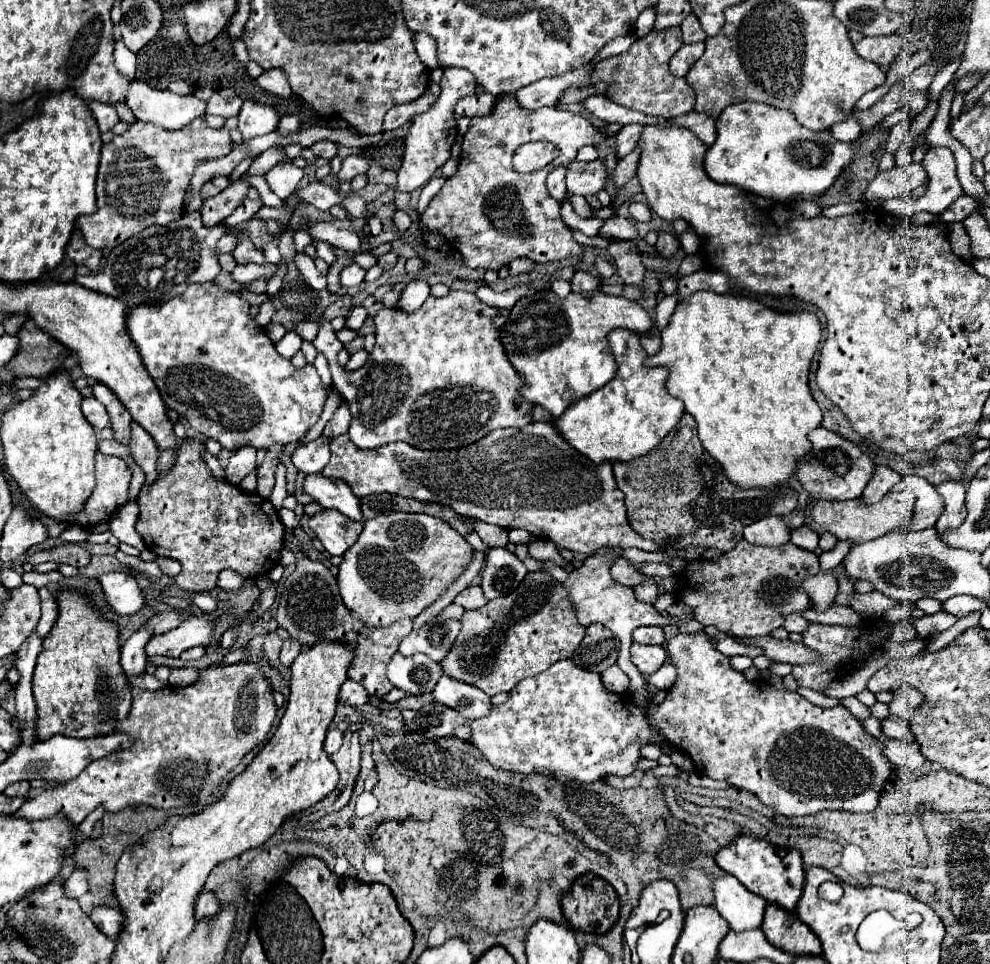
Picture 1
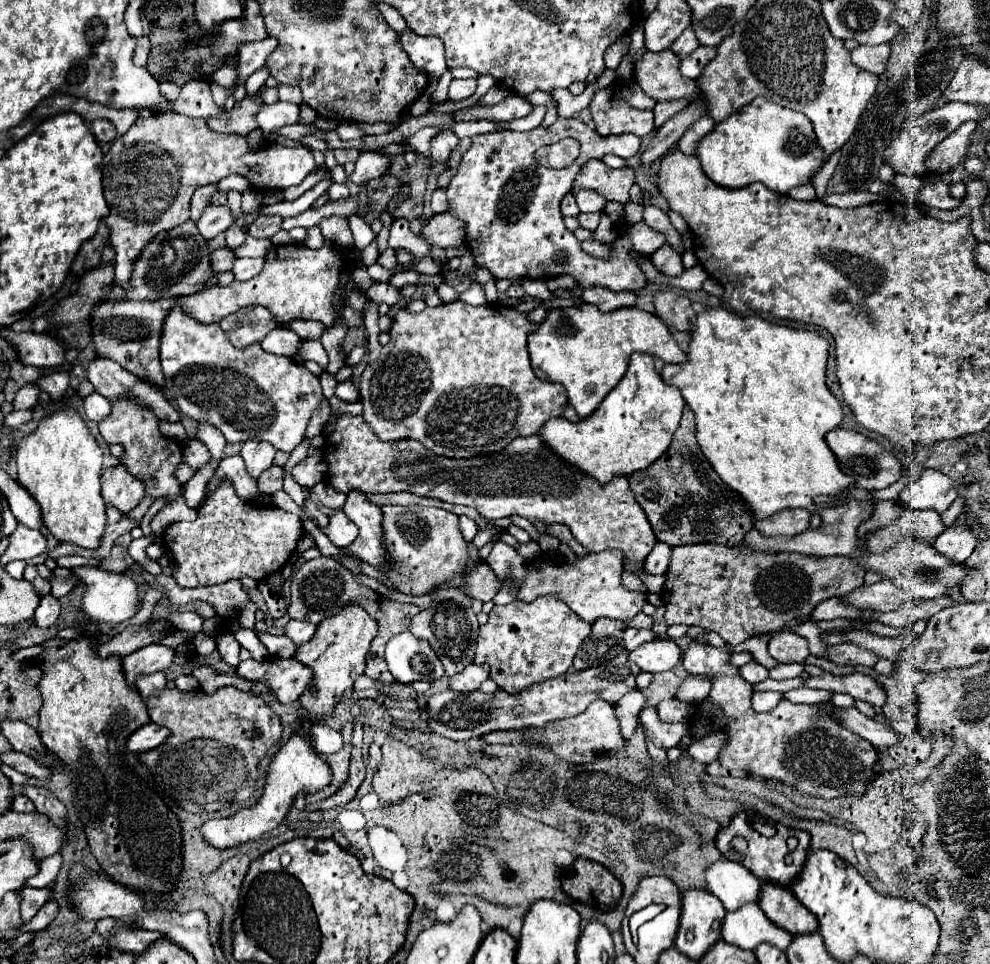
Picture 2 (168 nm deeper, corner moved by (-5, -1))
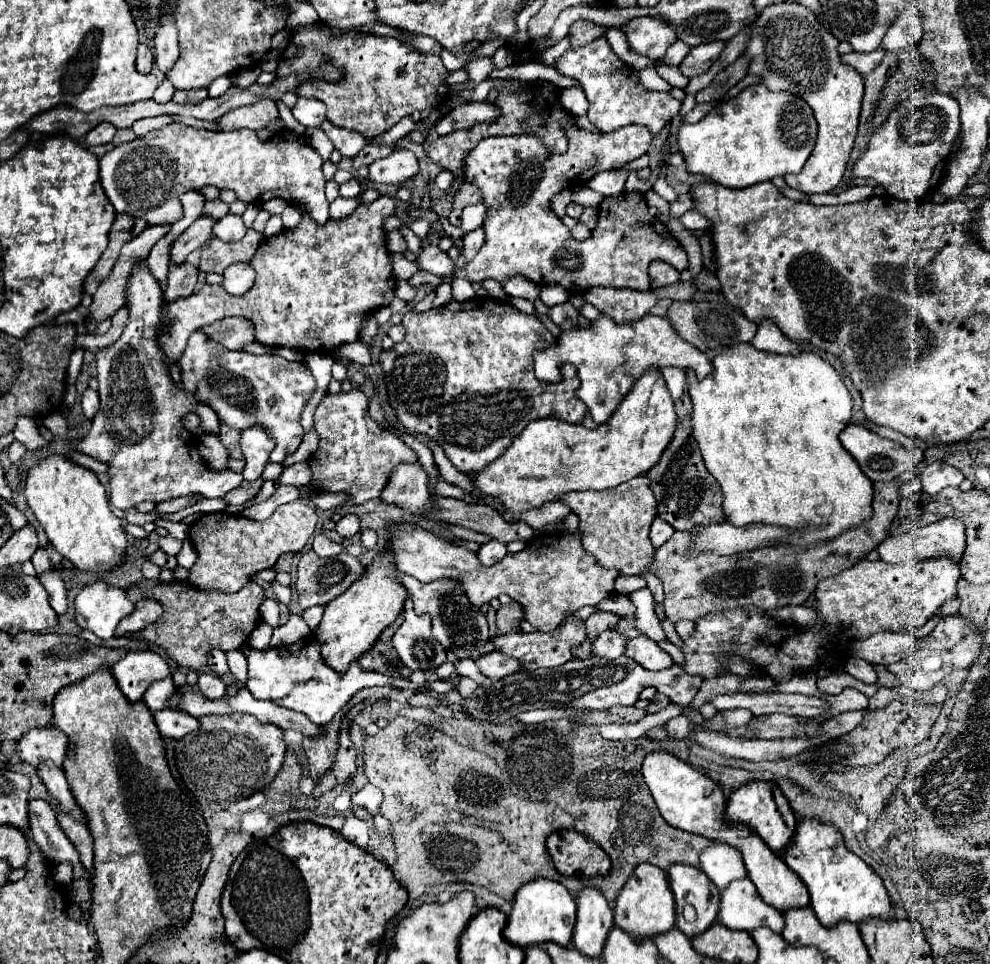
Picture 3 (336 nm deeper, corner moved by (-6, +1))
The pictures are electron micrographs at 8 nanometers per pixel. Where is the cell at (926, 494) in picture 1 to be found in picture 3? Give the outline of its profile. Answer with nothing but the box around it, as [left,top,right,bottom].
[921,461,963,495]

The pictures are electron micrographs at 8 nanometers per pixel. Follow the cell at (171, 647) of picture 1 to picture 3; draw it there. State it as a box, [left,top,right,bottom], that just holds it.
[111,651,169,703]

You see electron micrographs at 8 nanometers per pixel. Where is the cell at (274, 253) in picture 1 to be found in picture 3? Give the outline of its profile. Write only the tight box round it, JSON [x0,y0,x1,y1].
[213,213,247,241]

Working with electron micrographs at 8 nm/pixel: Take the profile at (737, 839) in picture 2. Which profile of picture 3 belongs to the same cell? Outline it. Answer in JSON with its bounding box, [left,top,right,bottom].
[727,781,795,853]

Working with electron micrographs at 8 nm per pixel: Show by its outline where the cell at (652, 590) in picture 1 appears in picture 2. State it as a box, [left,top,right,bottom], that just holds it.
[646,543,670,575]

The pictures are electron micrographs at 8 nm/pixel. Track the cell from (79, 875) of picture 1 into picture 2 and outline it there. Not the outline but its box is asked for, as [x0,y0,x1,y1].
[18,900,60,933]

